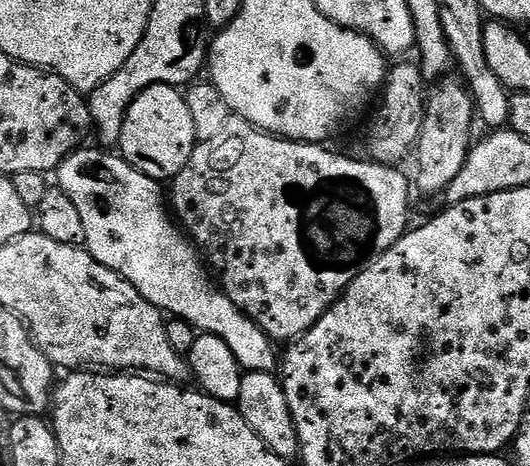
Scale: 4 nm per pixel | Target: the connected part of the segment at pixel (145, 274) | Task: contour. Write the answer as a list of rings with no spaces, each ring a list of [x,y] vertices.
[[[88,150],[67,155],[58,168],[58,186],[74,201],[82,217],[86,250],[106,269],[130,281],[165,316],[186,321],[197,332],[222,337],[244,372],[275,372],[278,355],[272,352],[273,340],[246,318],[214,282],[200,252],[174,222],[166,206],[165,188],[163,191],[157,180],[146,177],[111,150]]]

